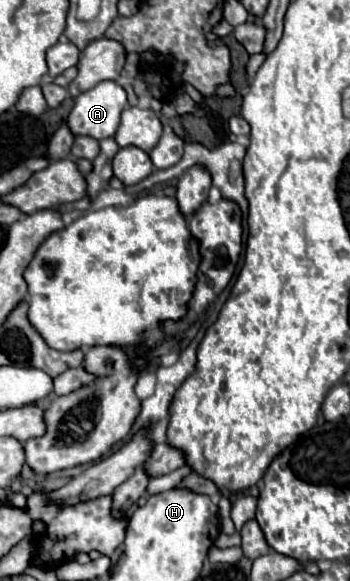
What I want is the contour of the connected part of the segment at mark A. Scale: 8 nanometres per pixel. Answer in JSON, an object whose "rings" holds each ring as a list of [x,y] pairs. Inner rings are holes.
{"rings":[[[106,80],[76,98],[66,126],[74,136],[104,140],[116,134],[120,114],[126,106],[126,92],[116,82]]]}

